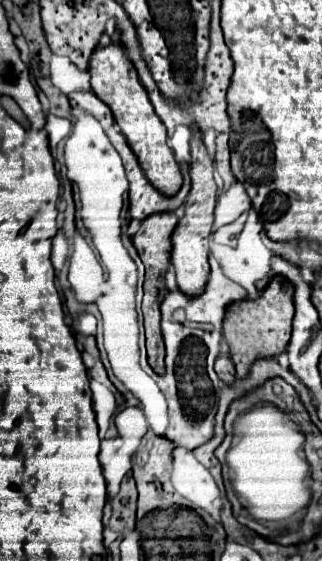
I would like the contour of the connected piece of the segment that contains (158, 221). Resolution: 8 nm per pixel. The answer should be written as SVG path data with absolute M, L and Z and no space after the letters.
M154 213L142 221L138 233L134 235L134 247L146 267L146 281L144 281L144 301L142 301L142 313L144 313L144 329L146 329L146 347L148 347L148 363L156 373L164 373L164 339L160 331L160 303L166 293L164 285L164 273L170 261L170 235L178 223L176 213Z

